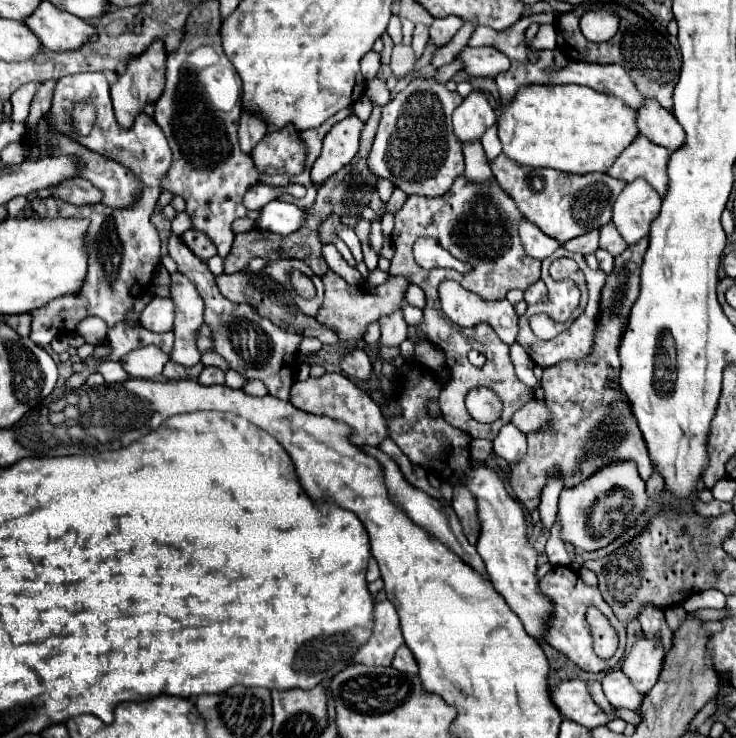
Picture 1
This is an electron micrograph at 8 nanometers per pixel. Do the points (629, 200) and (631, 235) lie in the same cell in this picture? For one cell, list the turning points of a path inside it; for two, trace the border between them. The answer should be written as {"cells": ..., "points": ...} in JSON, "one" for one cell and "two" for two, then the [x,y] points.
{"cells":"one","points":[[626,218]]}

